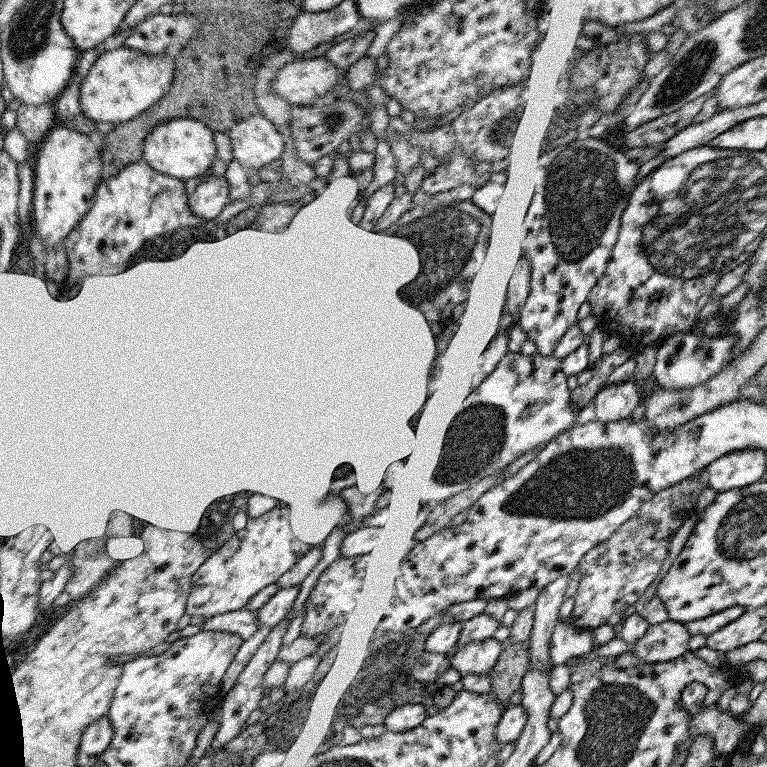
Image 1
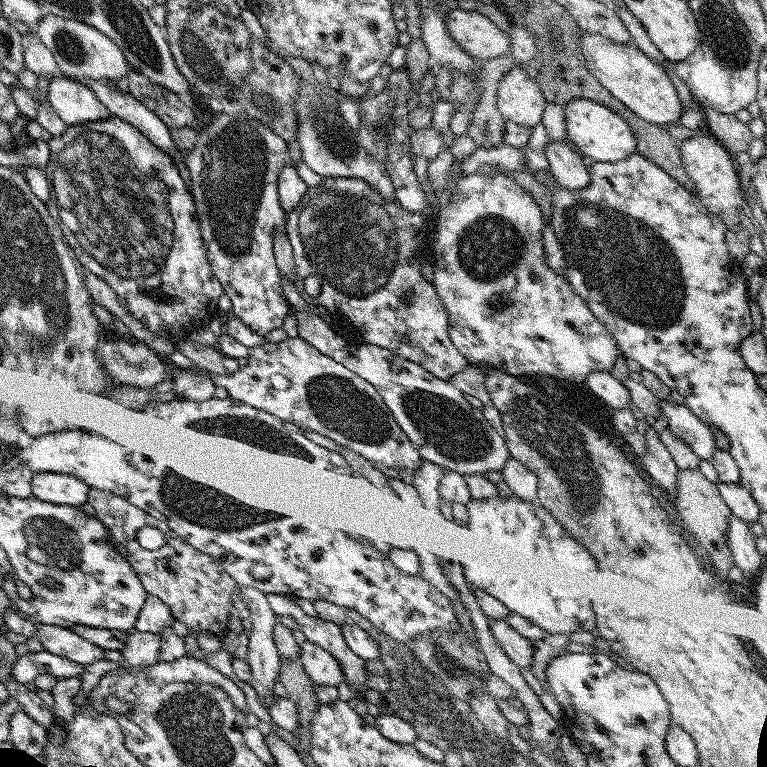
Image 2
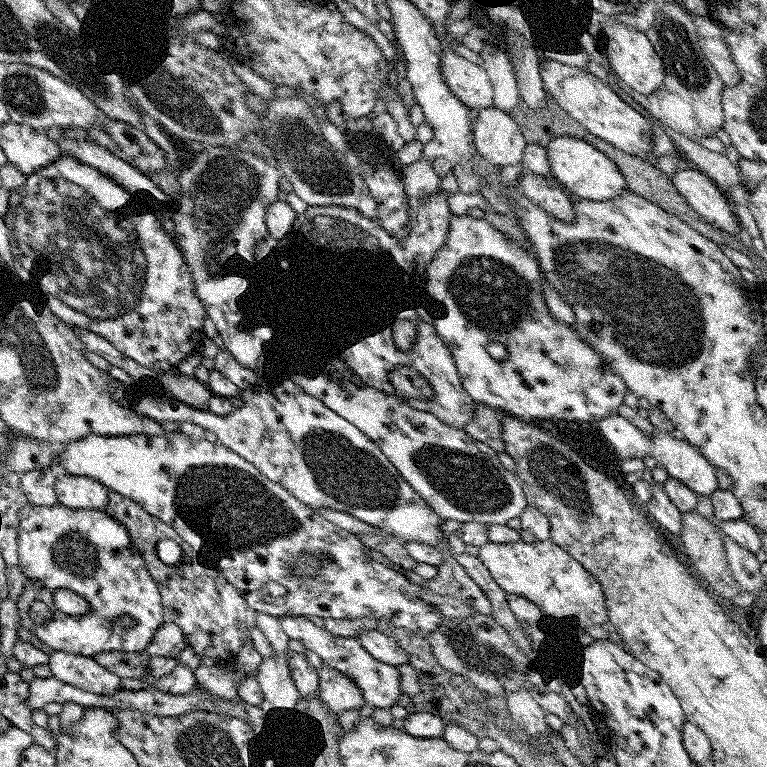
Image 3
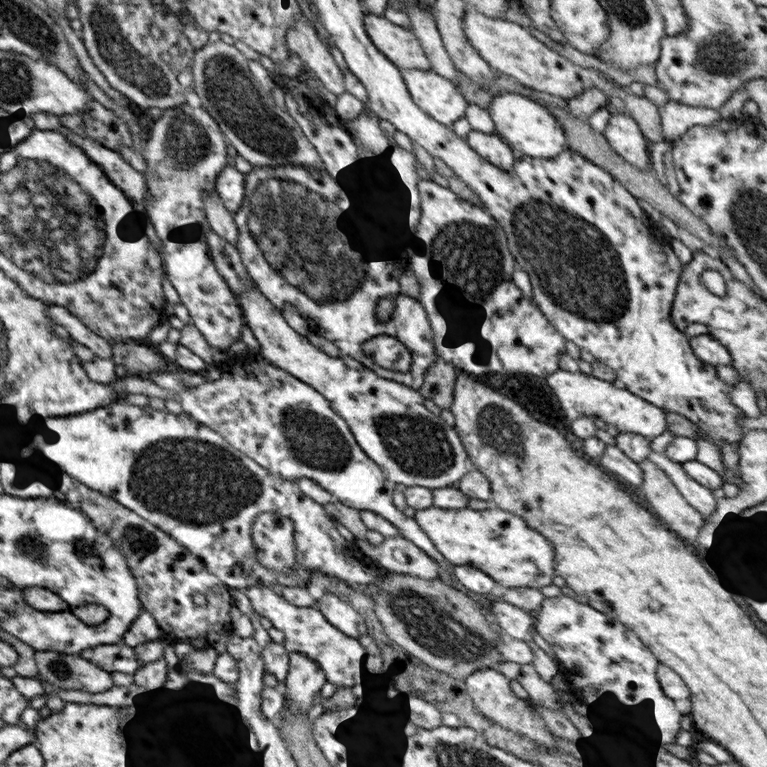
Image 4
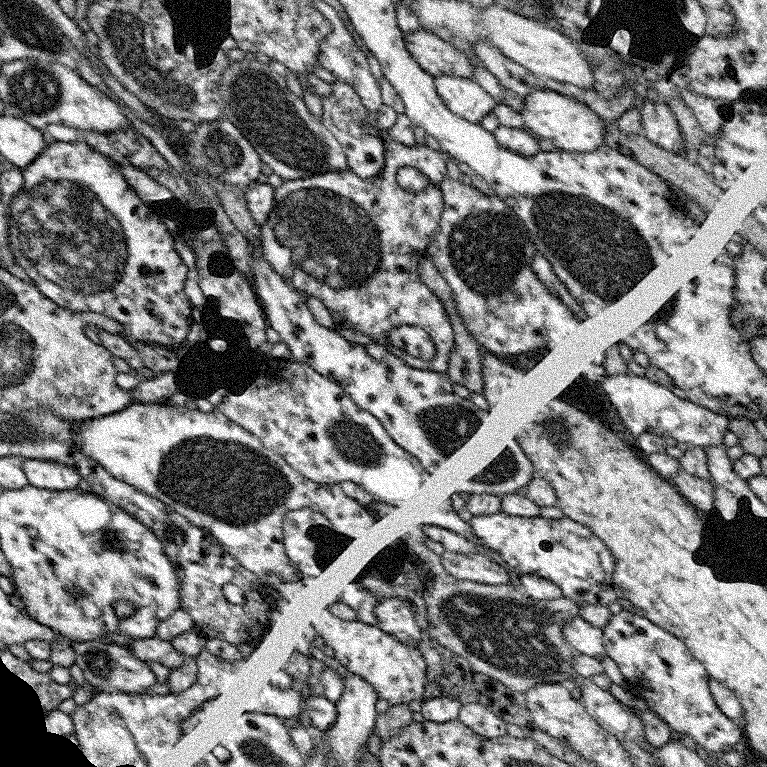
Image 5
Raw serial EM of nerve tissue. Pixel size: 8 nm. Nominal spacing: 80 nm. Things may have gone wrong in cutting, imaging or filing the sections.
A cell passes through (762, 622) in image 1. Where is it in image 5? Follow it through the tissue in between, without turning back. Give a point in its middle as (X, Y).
(108, 668)

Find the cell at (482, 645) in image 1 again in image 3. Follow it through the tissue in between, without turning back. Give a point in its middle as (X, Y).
(340, 692)

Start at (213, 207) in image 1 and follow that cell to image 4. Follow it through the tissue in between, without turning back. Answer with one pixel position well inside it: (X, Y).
(494, 150)

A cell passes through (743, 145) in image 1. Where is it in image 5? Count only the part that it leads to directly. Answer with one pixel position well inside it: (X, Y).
(19, 142)

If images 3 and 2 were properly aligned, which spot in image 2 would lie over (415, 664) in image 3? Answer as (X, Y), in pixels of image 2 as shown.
(388, 662)

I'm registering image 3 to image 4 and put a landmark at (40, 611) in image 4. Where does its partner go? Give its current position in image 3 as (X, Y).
(67, 615)

